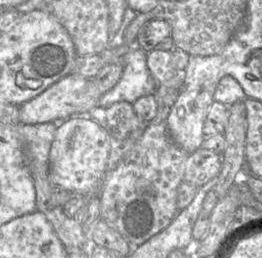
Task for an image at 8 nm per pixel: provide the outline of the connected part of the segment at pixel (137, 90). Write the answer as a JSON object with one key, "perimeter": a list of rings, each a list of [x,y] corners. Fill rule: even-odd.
{"perimeter":[[[134,46],[124,55],[124,69],[119,82],[102,95],[98,106],[108,107],[120,101],[127,101],[133,104],[142,96],[153,95],[155,89],[156,82],[147,66],[147,52]]]}

